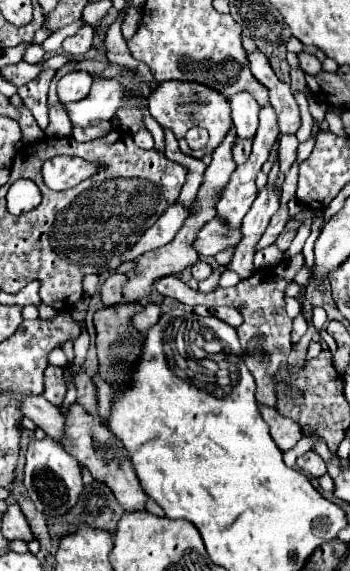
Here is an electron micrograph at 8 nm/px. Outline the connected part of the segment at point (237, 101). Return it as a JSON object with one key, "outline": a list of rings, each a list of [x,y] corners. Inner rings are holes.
{"outline":[[[248,91],[236,93],[230,99],[230,103],[232,103],[232,119],[234,119],[234,127],[236,127],[238,137],[242,137],[242,139],[252,137],[258,127],[260,105],[256,103],[256,99]]]}

